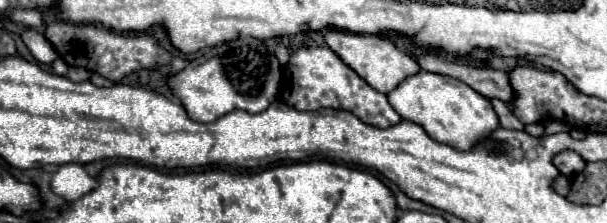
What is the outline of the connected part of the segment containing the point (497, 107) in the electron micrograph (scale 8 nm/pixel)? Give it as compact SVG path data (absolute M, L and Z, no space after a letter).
M493 98L491 104L493 104L493 110L495 110L495 114L497 114L497 118L499 118L499 124L501 124L503 128L509 128L509 130L521 130L521 128L523 128L523 124L513 116L513 112L509 110L509 106L507 106L505 102Z

